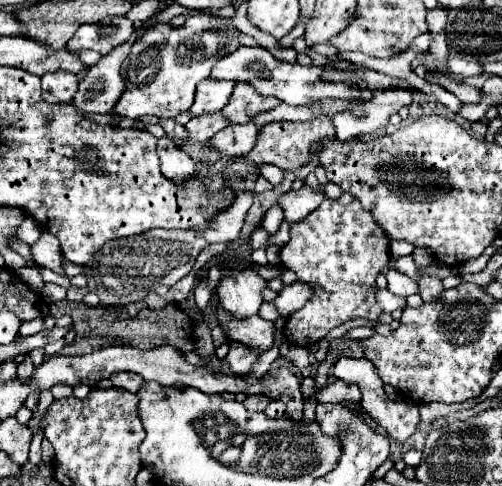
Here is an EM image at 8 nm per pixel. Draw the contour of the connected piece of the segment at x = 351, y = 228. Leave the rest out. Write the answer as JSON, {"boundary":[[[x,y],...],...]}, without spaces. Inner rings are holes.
{"boundary":[[[327,198],[305,220],[295,222],[291,226],[291,238],[279,254],[281,266],[293,270],[299,280],[311,282],[315,286],[315,298],[289,316],[285,324],[287,342],[309,348],[347,320],[377,320],[381,312],[375,306],[375,278],[391,258],[389,244],[385,232],[371,218],[371,212],[363,210],[359,200],[341,206],[337,200]]]}

